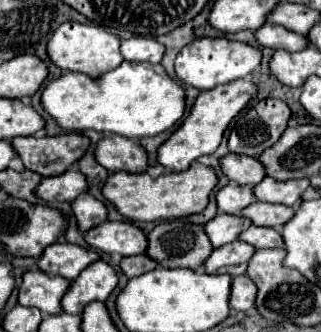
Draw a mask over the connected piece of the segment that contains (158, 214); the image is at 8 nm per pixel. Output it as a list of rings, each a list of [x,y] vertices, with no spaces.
[[[191,165],[181,173],[163,173],[153,179],[149,173],[131,175],[125,171],[111,173],[101,189],[103,197],[115,205],[115,209],[127,221],[165,221],[169,217],[187,217],[205,209],[211,189],[217,185],[217,175],[209,167]]]

